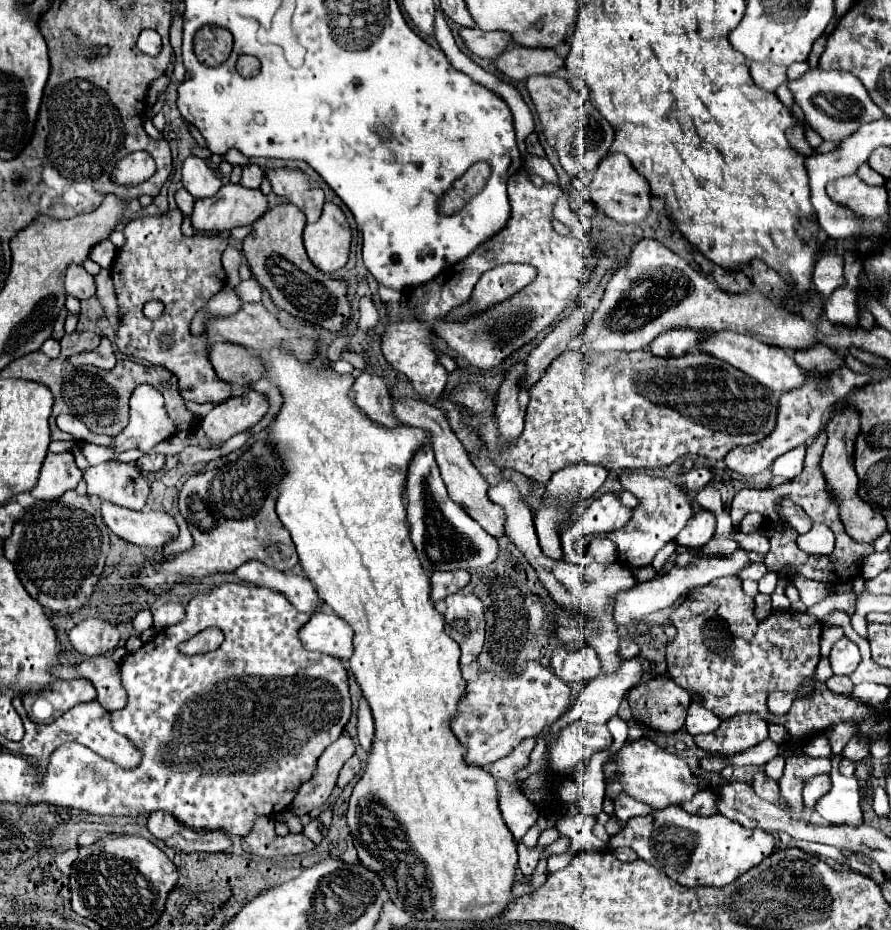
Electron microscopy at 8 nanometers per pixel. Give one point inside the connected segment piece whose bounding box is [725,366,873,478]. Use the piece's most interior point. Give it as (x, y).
(800, 414)

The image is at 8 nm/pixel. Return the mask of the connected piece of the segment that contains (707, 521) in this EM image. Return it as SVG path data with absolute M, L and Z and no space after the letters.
M697 510L687 526L681 530L677 542L681 546L701 548L705 546L715 534L715 514L711 510Z

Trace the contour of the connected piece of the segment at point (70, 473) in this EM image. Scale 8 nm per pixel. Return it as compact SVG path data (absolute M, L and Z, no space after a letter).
M49 452L39 474L39 482L31 490L31 494L39 500L59 498L67 490L75 488L81 478L83 472L75 466L75 458L71 452L63 452L63 454Z

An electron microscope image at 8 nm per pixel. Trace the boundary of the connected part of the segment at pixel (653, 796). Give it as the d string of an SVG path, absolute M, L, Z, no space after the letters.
M639 738L635 742L627 742L621 752L617 752L605 766L605 784L609 794L631 794L633 798L649 804L651 808L667 808L673 804L683 804L693 798L695 792L699 792L701 786L709 784L705 778L699 778L691 772L687 762L669 752L667 748L657 746L649 738Z

